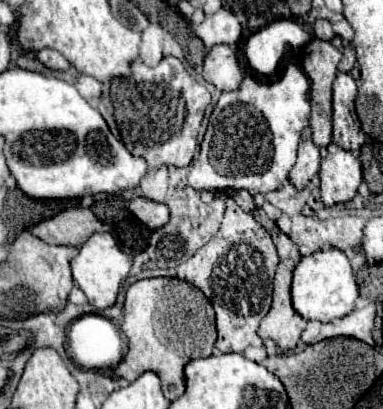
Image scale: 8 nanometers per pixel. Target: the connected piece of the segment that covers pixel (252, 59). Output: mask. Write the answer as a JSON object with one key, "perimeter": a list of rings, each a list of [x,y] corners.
{"perimeter":[[[276,20],[254,32],[246,44],[246,58],[260,74],[272,74],[286,46],[300,48],[310,42],[310,36],[294,20]]]}

